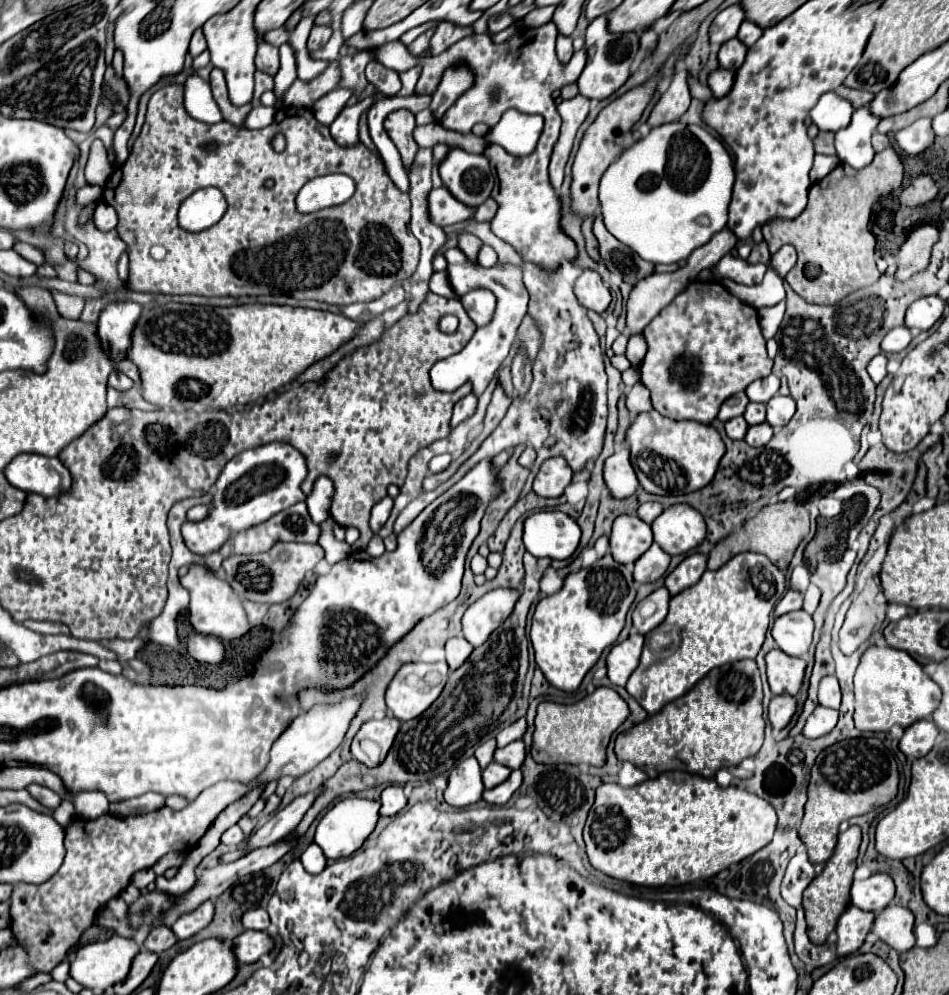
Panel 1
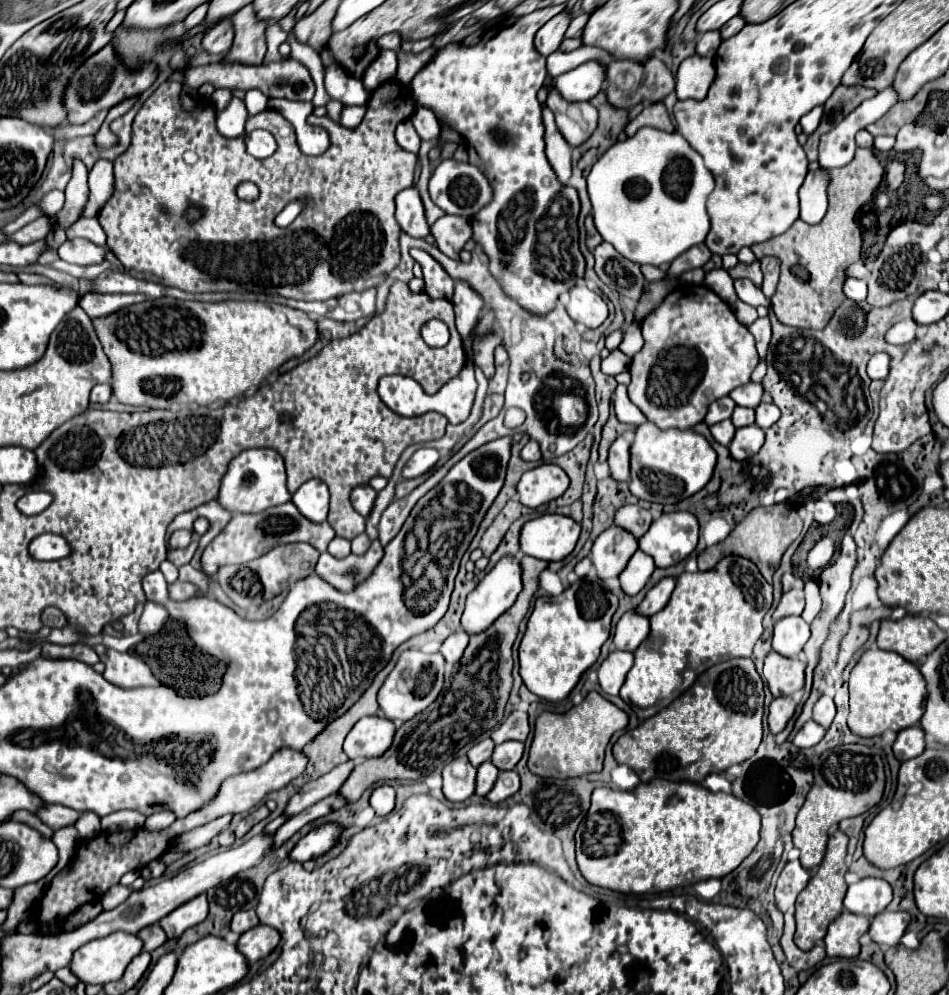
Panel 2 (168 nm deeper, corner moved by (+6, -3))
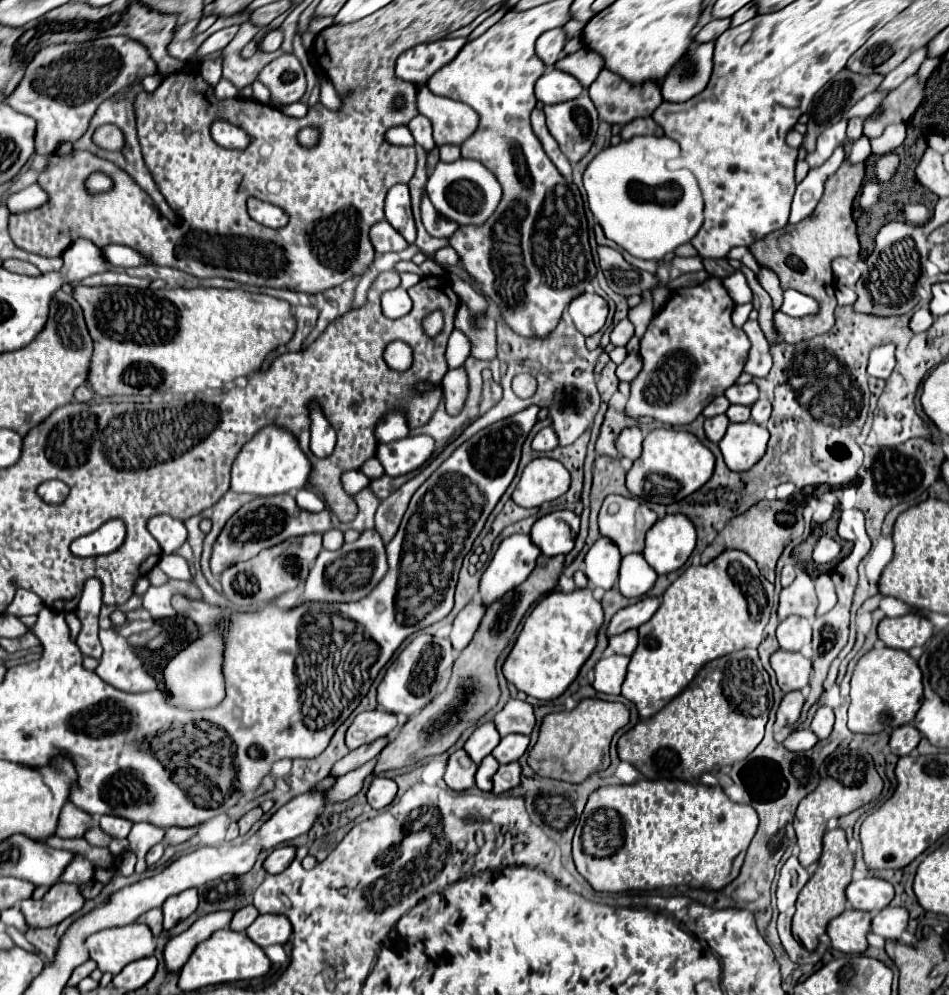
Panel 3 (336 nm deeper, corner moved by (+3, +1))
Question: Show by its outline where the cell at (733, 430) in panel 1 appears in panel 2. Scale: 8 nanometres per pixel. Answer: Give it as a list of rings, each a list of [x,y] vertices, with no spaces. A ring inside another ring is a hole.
[[[726,419],[726,421],[720,421],[720,423],[712,425],[712,427],[710,427],[710,433],[714,435],[714,439],[716,439],[720,445],[730,445],[730,441],[734,439],[736,427],[732,425],[730,419]]]

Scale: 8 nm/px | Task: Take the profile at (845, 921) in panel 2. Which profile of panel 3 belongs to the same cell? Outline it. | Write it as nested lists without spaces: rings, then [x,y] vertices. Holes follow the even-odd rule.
[[[855,909],[843,911],[827,927],[831,947],[843,953],[865,953],[869,947],[867,943],[869,927],[871,927],[871,913]]]

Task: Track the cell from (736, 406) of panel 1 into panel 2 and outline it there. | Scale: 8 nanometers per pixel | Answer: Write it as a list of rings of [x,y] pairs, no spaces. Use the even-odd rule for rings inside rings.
[[[724,397],[724,399],[718,399],[718,401],[714,401],[712,405],[710,405],[710,409],[708,409],[708,415],[706,415],[706,423],[708,425],[714,425],[714,423],[720,423],[722,419],[728,419],[728,417],[732,417],[732,411],[734,411],[734,407],[736,407],[736,403],[730,399],[730,397]]]

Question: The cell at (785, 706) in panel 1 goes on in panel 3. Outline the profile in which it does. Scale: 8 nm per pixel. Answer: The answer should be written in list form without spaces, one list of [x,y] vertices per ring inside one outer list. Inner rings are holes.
[[[801,691],[787,693],[787,695],[783,697],[779,709],[777,709],[777,721],[775,721],[775,725],[777,725],[779,729],[785,727],[785,725],[793,725],[793,723],[799,719],[799,715],[801,715],[803,703],[805,703],[805,699],[803,699]]]

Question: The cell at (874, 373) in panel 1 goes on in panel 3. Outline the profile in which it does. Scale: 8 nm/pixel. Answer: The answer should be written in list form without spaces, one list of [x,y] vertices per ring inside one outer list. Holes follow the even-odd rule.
[[[879,345],[869,355],[867,373],[877,379],[887,379],[895,367],[895,345]]]

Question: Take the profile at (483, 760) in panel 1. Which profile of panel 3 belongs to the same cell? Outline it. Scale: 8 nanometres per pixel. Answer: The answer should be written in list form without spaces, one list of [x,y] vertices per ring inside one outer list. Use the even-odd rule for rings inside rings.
[[[487,721],[487,723],[479,725],[469,735],[469,739],[465,741],[465,747],[463,749],[467,751],[467,755],[471,757],[471,761],[479,765],[481,759],[487,757],[499,745],[499,741],[501,741],[501,737],[499,737],[499,733],[495,729],[495,723],[493,721]]]

